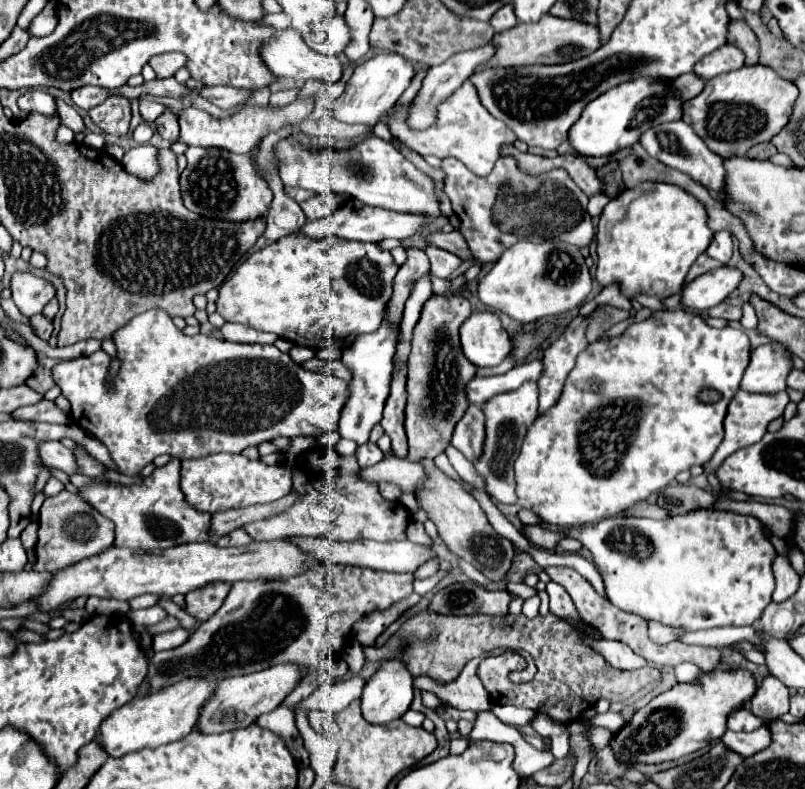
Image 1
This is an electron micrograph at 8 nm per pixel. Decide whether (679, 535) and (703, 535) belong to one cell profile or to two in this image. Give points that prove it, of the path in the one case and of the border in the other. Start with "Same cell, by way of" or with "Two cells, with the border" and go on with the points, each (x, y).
Same cell, by way of (691, 539)

